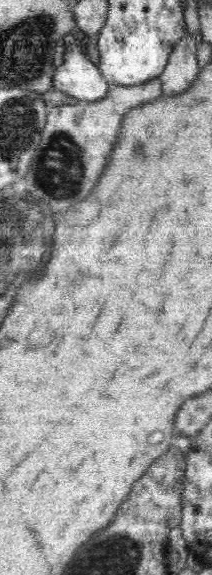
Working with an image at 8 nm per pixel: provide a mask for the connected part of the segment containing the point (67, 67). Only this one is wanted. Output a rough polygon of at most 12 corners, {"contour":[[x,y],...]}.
{"contour":[[75,47],[53,75],[55,89],[87,103],[104,99],[98,66]]}

